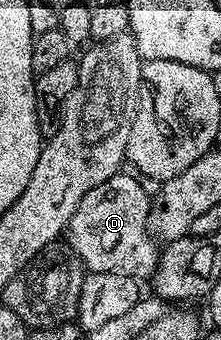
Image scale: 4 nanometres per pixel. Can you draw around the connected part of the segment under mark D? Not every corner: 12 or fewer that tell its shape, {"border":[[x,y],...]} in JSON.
{"border":[[118,173],[82,197],[66,240],[88,271],[144,281],[150,195]]}

